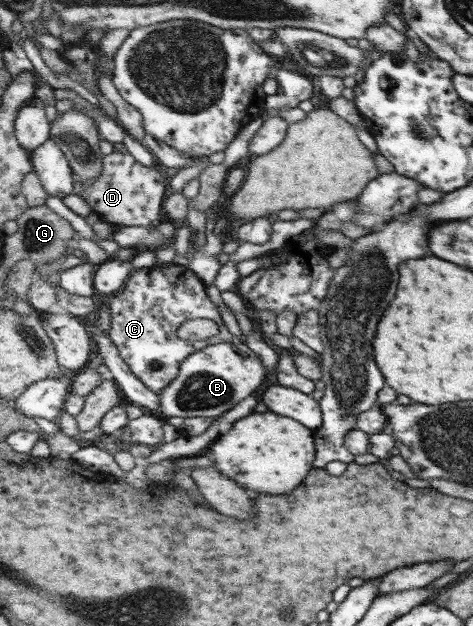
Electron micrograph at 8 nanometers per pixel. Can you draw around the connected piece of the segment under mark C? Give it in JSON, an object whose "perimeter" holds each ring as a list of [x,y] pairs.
{"perimeter":[[[176,262],[134,271],[122,292],[112,299],[109,311],[109,337],[117,344],[121,358],[150,390],[157,393],[166,389],[179,376],[184,361],[212,342],[212,338],[208,342],[183,339],[179,335],[179,328],[189,320],[216,321],[220,326],[220,342],[236,341],[217,304],[209,297],[206,286],[198,281],[196,274],[187,265]]]}

